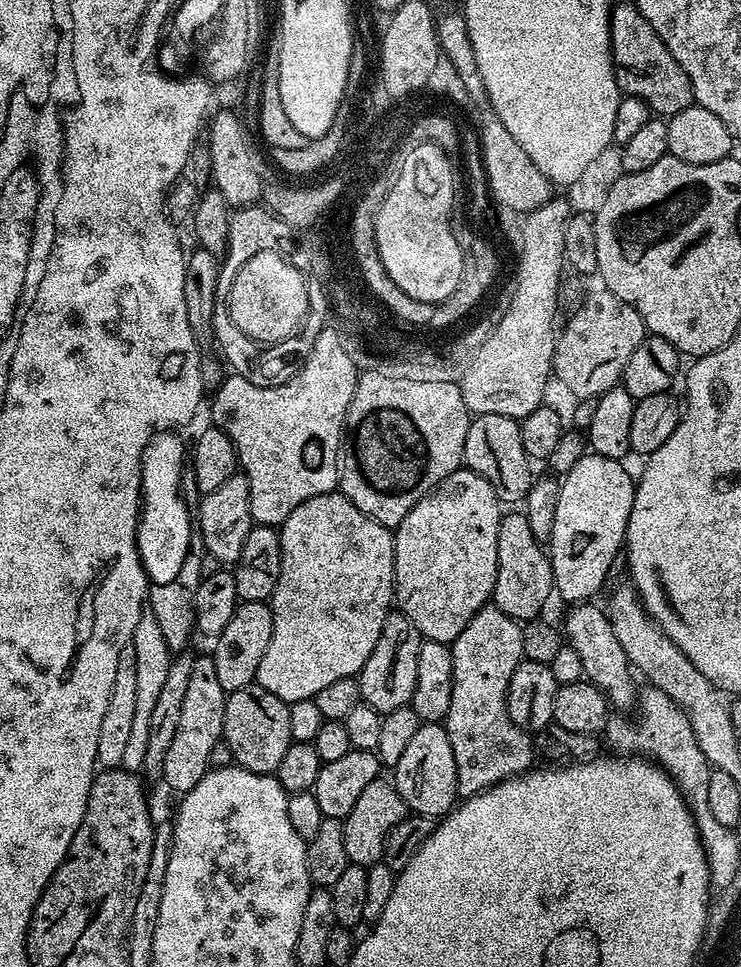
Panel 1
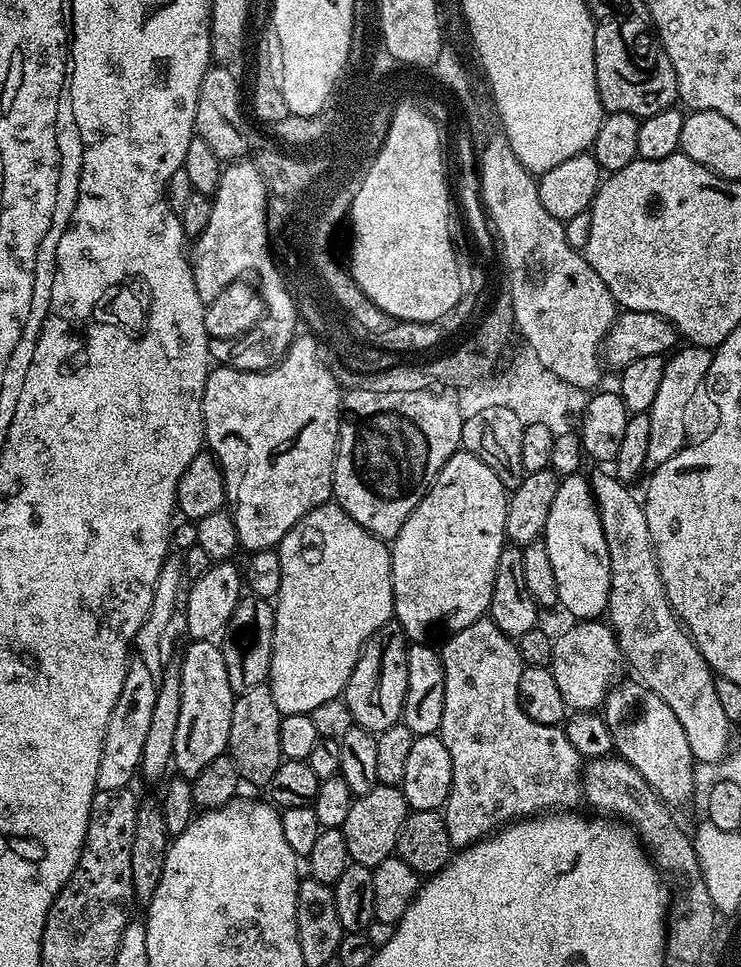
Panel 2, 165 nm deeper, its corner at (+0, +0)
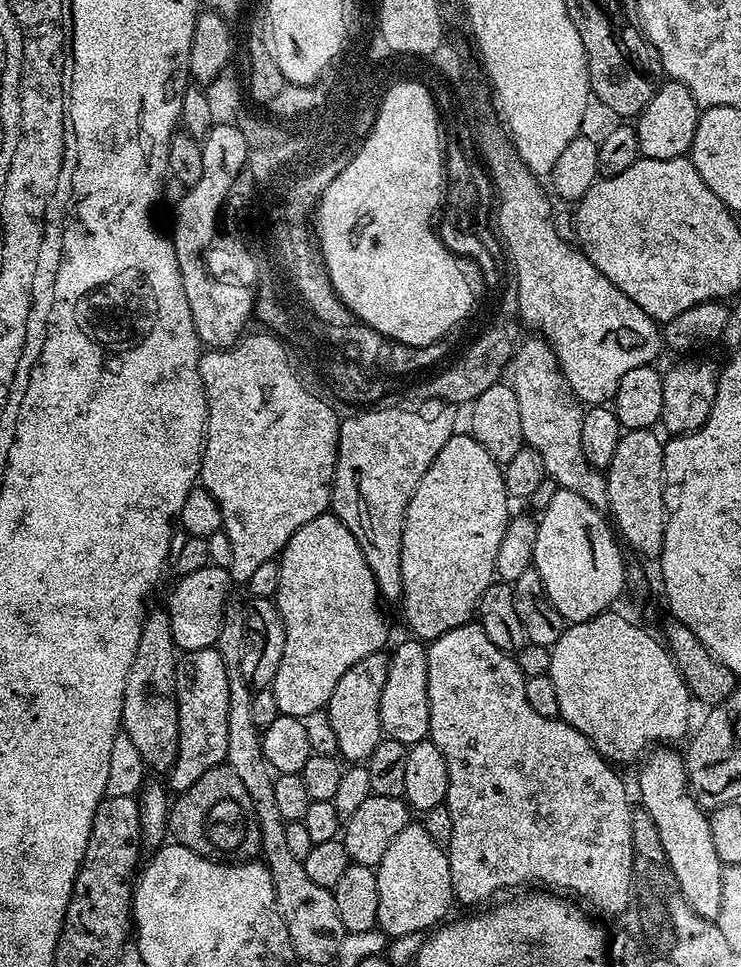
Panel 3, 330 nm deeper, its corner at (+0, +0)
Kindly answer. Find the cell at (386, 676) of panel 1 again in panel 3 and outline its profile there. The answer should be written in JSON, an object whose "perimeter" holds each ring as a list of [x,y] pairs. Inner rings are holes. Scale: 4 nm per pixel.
{"perimeter":[[[379,651],[362,658],[362,662],[354,662],[354,666],[338,678],[338,686],[334,686],[334,694],[330,694],[326,711],[330,726],[334,726],[334,734],[338,738],[338,753],[345,761],[367,762],[370,754],[374,754],[374,746],[378,746],[382,738],[380,699],[382,686],[386,686],[388,661],[389,657]]]}

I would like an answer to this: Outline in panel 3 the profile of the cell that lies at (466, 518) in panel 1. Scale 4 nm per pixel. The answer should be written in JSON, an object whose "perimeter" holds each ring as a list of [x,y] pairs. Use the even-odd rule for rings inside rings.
{"perimeter":[[[472,435],[451,436],[446,442],[446,446],[442,446],[442,450],[438,450],[438,458],[434,458],[434,462],[430,462],[430,470],[426,470],[426,474],[422,474],[422,482],[418,482],[404,515],[404,529],[402,530],[402,590],[404,595],[402,605],[404,604],[404,620],[408,623],[409,630],[412,631],[409,633],[415,639],[421,642],[437,640],[442,634],[469,623],[477,615],[482,594],[486,594],[486,590],[494,583],[496,576],[498,546],[502,546],[502,534],[510,519],[508,503],[510,503],[510,497],[504,485],[504,473],[501,465],[497,464],[494,458],[490,458],[490,454],[486,454],[486,450]]]}

